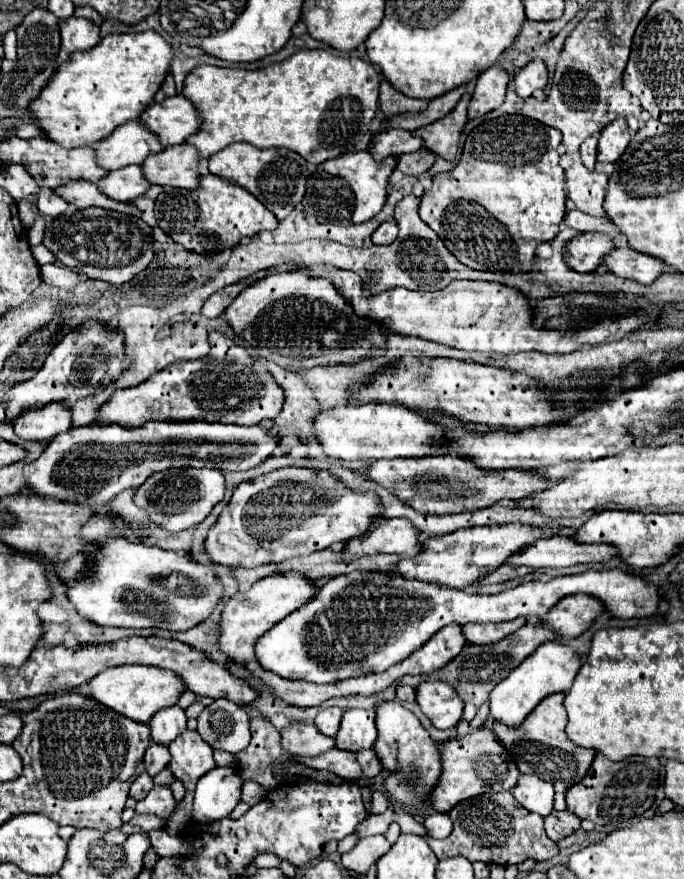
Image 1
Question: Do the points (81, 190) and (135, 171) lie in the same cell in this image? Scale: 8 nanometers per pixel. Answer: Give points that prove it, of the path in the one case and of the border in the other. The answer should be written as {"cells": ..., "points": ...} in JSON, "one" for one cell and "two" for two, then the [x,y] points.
{"cells":"two","points":[[98,184],[98,187],[101,188],[101,190],[108,197],[114,198],[116,201],[134,202]]}

